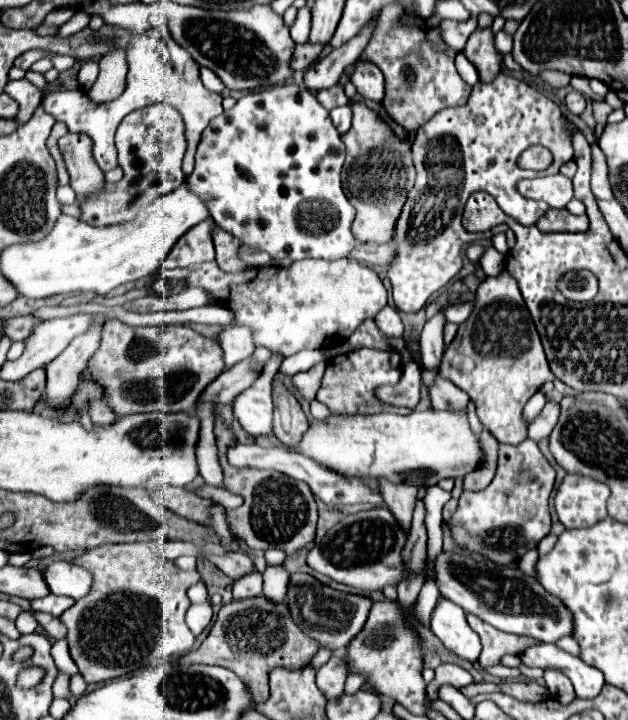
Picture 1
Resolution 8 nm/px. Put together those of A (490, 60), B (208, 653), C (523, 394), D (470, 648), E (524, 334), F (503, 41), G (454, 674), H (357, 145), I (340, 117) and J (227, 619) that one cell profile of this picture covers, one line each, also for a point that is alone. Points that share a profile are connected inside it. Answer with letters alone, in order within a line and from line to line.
A
B J
C E
D
F
G
H
I

